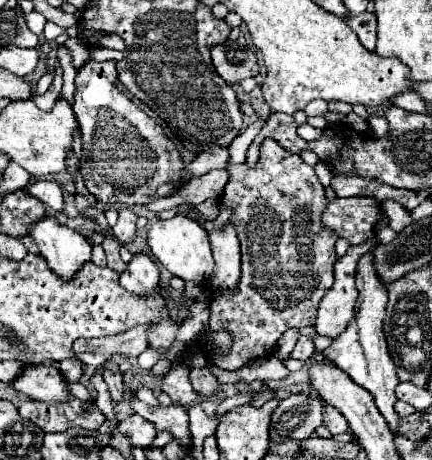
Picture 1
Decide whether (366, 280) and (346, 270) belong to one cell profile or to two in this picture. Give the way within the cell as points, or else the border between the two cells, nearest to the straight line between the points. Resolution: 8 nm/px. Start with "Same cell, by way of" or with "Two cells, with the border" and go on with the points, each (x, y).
Two cells, with the border (345, 331), (349, 321), (354, 317), (355, 305), (359, 296), (356, 284), (357, 263), (359, 263), (361, 255), (365, 255), (367, 251), (374, 249)

